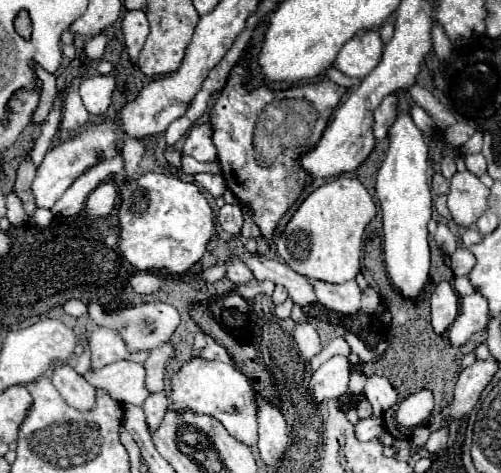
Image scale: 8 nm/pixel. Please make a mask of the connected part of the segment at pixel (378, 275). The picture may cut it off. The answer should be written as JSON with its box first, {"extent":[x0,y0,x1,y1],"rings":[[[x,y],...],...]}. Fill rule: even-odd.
{"extent":[363,236,471,408],"rings":[[[375,236],[365,244],[365,256],[363,256],[365,268],[373,274],[373,280],[377,282],[377,288],[381,296],[387,302],[387,310],[391,312],[391,330],[387,336],[389,348],[381,354],[377,362],[367,362],[363,364],[365,374],[379,374],[391,380],[393,388],[399,394],[399,402],[417,392],[417,390],[433,390],[437,406],[435,408],[445,408],[453,400],[453,388],[457,382],[457,376],[461,372],[461,356],[471,350],[471,342],[467,342],[467,348],[455,348],[449,346],[447,336],[439,336],[433,332],[431,326],[430,306],[428,302],[403,300],[395,288],[391,286],[387,272],[385,272],[385,262],[381,254],[381,238]]]}

